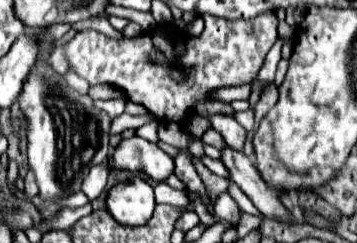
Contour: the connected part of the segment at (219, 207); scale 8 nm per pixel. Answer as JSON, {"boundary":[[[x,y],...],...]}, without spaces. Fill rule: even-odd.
{"boundary":[[[224,191],[214,201],[214,215],[216,215],[218,221],[224,221],[224,223],[228,223],[232,227],[238,227],[242,211],[240,211],[238,203],[230,197],[230,193]]]}

